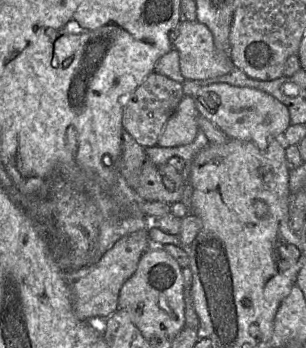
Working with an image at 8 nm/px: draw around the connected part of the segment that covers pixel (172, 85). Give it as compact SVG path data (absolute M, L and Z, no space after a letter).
M152 72L127 99L123 109L123 128L144 148L157 145L166 123L185 96L183 84Z

